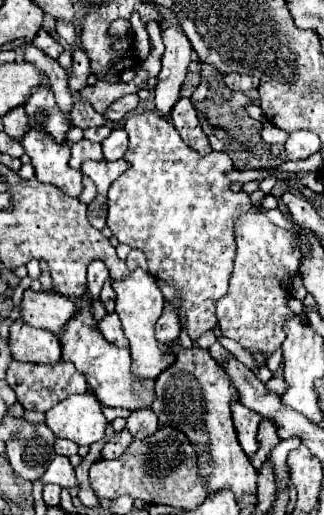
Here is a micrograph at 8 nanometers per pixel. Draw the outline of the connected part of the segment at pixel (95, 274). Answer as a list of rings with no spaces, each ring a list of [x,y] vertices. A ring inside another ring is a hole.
[[[94,260],[88,266],[88,290],[90,290],[92,298],[100,296],[100,290],[102,290],[102,284],[106,278],[108,278],[108,268],[104,266],[104,262]]]

